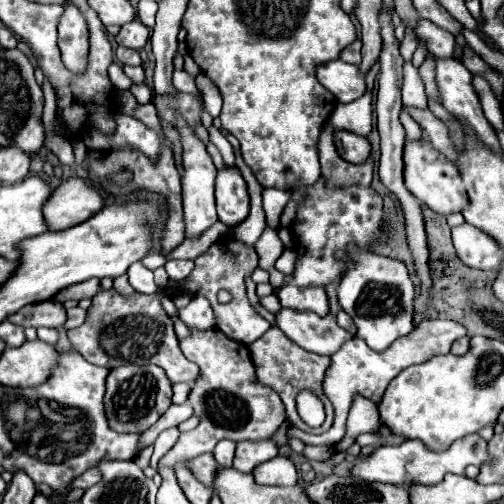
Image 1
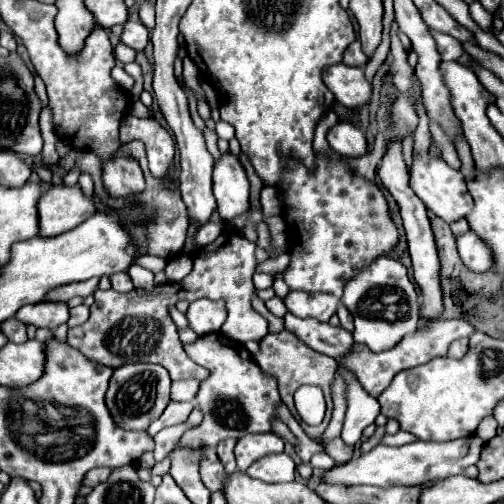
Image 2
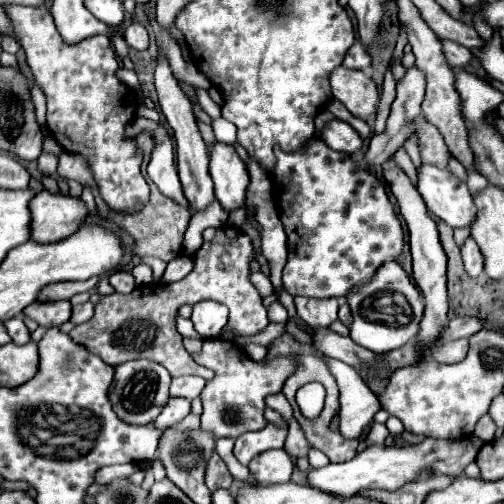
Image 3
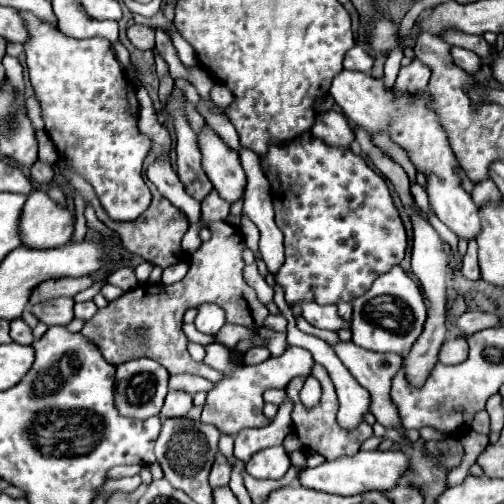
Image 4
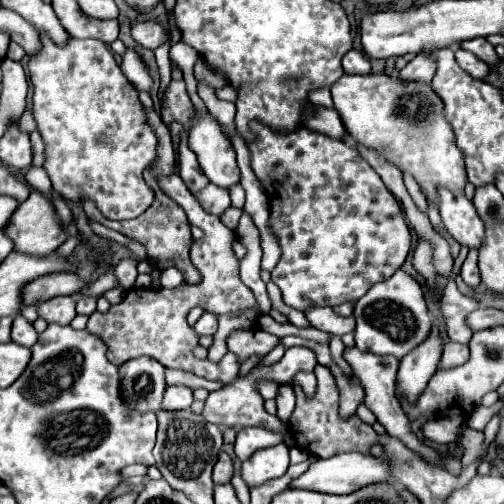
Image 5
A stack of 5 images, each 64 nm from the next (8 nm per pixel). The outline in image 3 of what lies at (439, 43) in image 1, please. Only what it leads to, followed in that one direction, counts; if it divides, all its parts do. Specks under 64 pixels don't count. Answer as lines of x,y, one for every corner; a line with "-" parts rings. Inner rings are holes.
442,40
442,44
444,44
446,60
448,60
452,66
456,66
456,68
466,68
466,66
470,64
470,60
474,58
474,54
472,54
468,48
460,46
460,44
452,44
452,42
448,42
448,40

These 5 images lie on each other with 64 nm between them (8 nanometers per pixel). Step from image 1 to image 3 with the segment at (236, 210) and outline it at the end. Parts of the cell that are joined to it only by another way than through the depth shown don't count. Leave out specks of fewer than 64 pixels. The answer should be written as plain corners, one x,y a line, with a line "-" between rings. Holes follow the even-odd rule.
214,142
208,148
210,176
214,182
214,194
224,210
236,210
244,206
248,172
236,150
224,142

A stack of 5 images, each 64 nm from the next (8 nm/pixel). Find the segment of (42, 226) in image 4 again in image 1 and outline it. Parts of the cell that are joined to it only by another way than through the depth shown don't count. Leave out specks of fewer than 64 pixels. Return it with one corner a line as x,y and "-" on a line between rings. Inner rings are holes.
68,178
54,188
50,198
42,206
42,214
48,230
60,232
72,228
102,208
102,196
92,184
80,178

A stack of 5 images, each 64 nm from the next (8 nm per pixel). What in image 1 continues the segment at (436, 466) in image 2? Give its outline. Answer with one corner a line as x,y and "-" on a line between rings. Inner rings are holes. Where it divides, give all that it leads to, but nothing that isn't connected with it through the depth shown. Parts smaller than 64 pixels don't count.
478,434
464,436
456,440
450,448
436,452
430,450
426,444
420,440
406,440
400,446
380,446
376,448
370,456
358,460
350,468
350,476
364,480
364,482
380,482
380,484
436,484
440,482
446,474
464,474
466,466
482,466
488,462
488,452
486,452
486,440
480,438

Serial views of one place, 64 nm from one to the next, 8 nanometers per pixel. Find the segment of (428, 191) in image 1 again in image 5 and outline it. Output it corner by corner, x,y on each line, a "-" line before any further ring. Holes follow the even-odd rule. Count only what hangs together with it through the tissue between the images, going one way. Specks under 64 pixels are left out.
438,188
440,196
440,216
448,228
448,232
454,236
456,242
460,242
466,248
482,248
484,244
484,222
476,214
474,204
464,194
452,194
446,188

